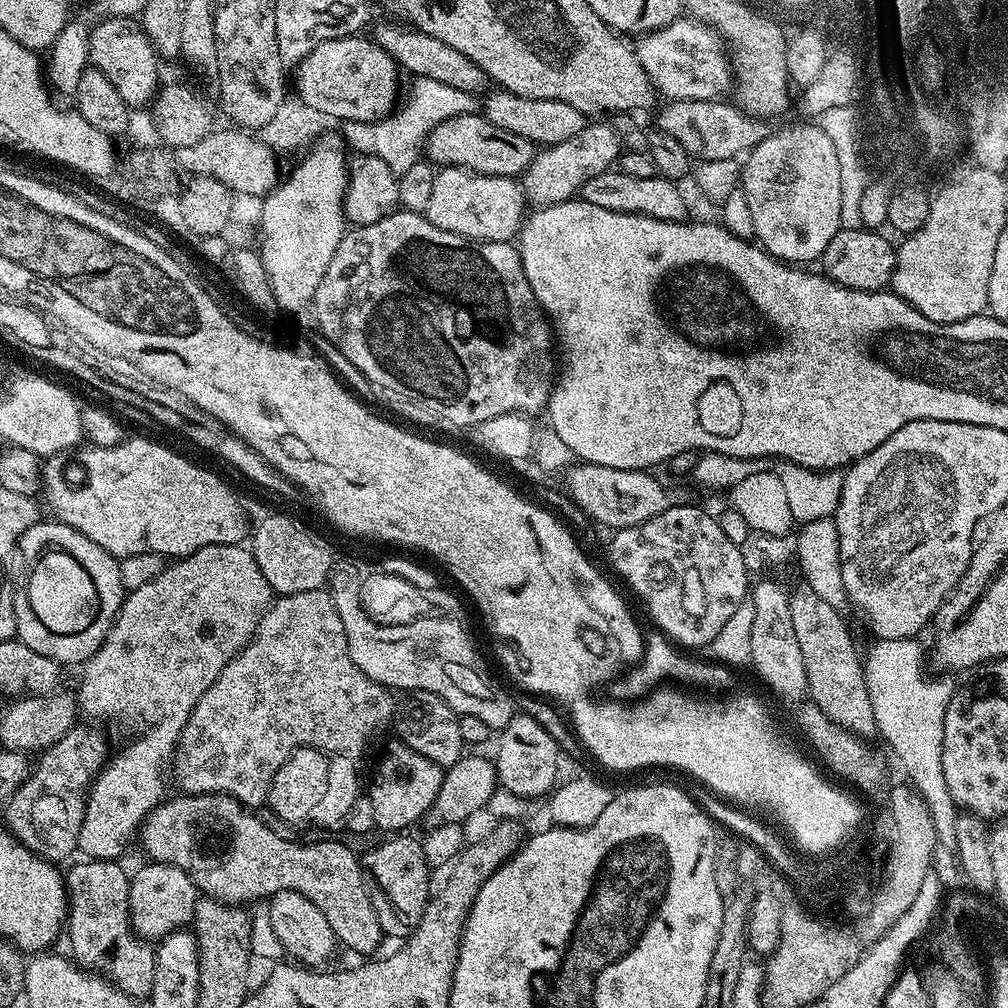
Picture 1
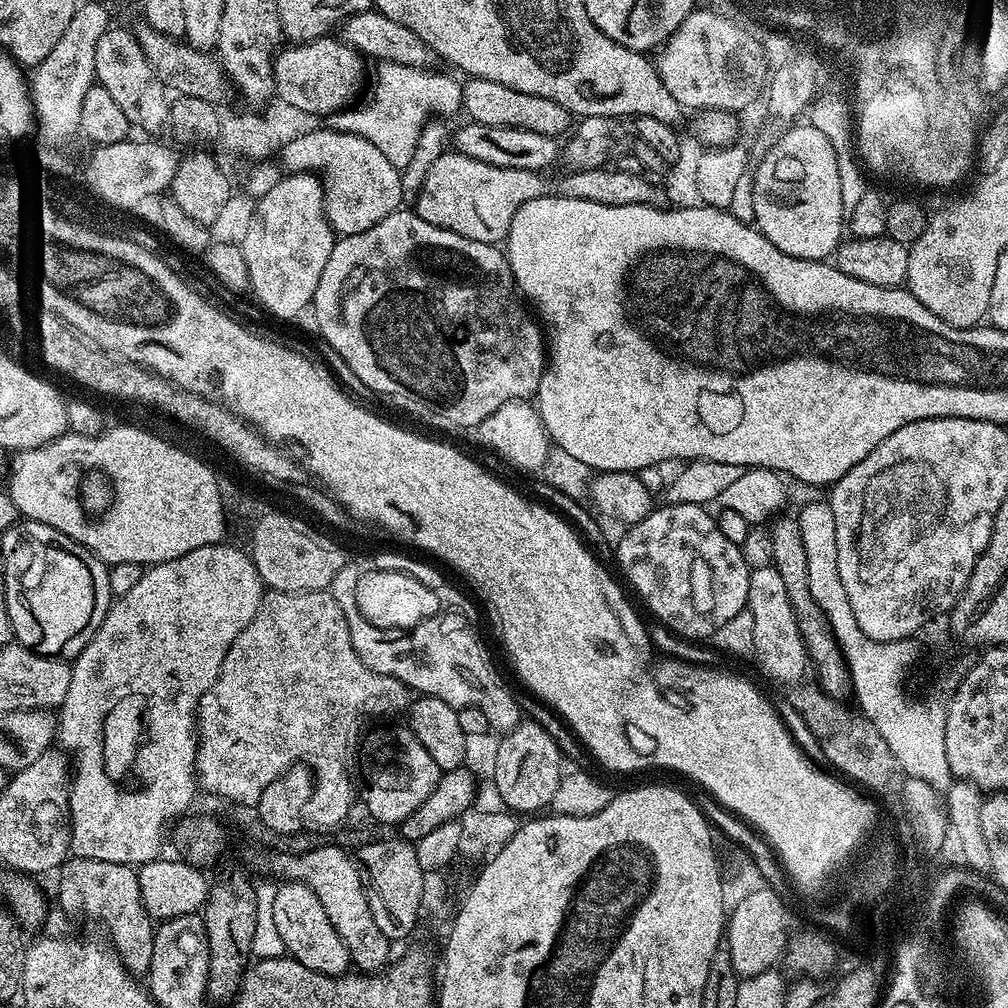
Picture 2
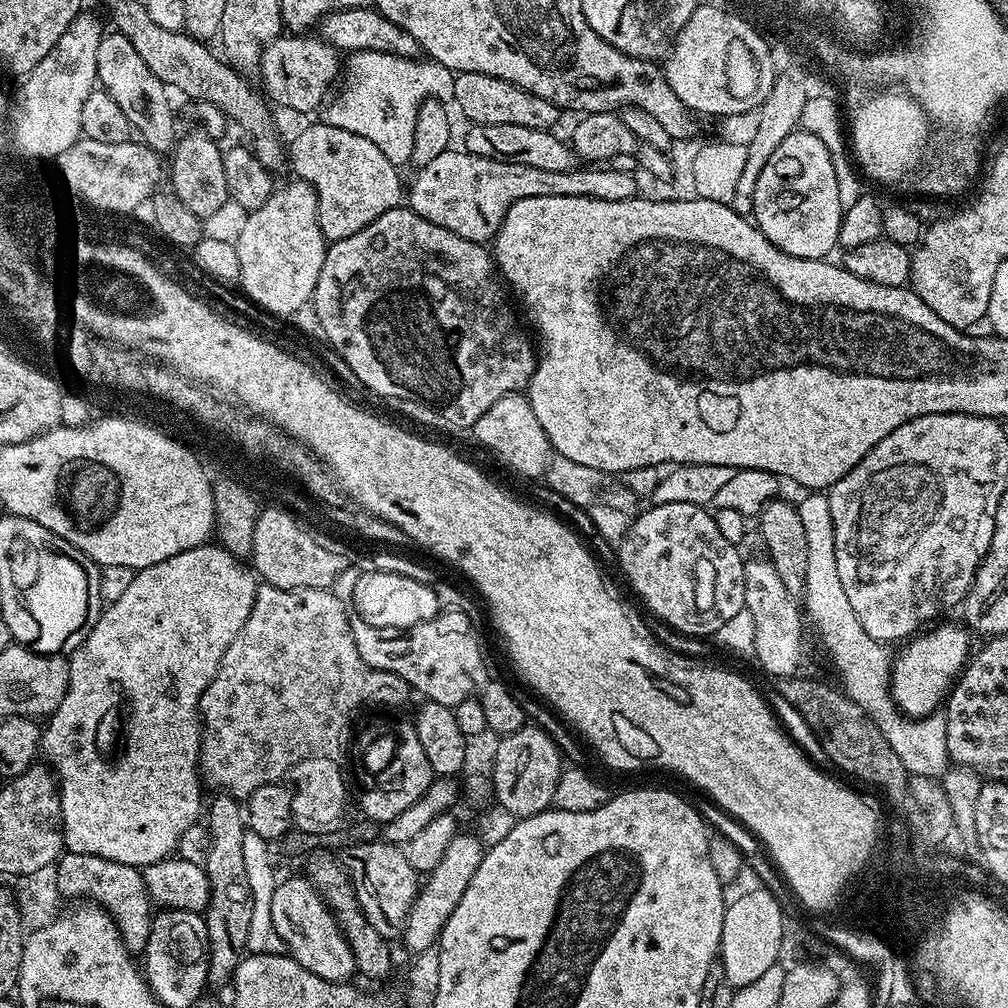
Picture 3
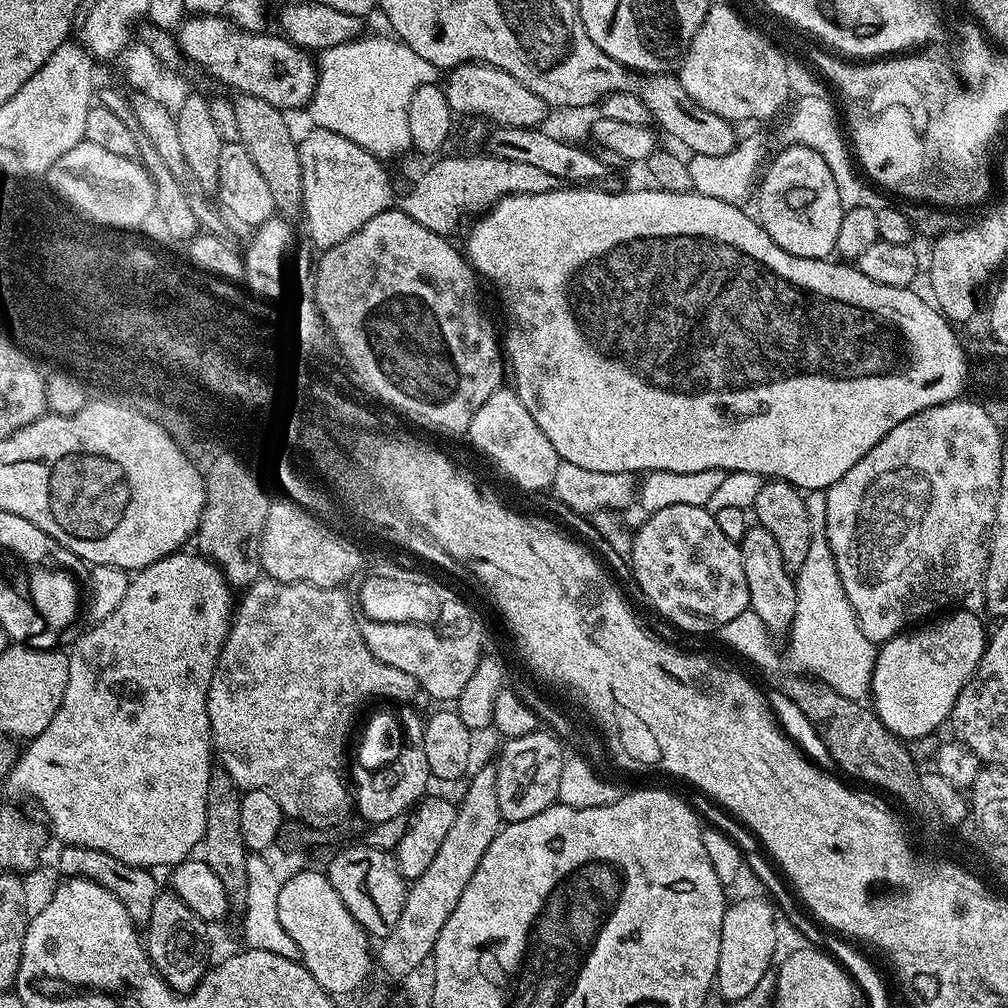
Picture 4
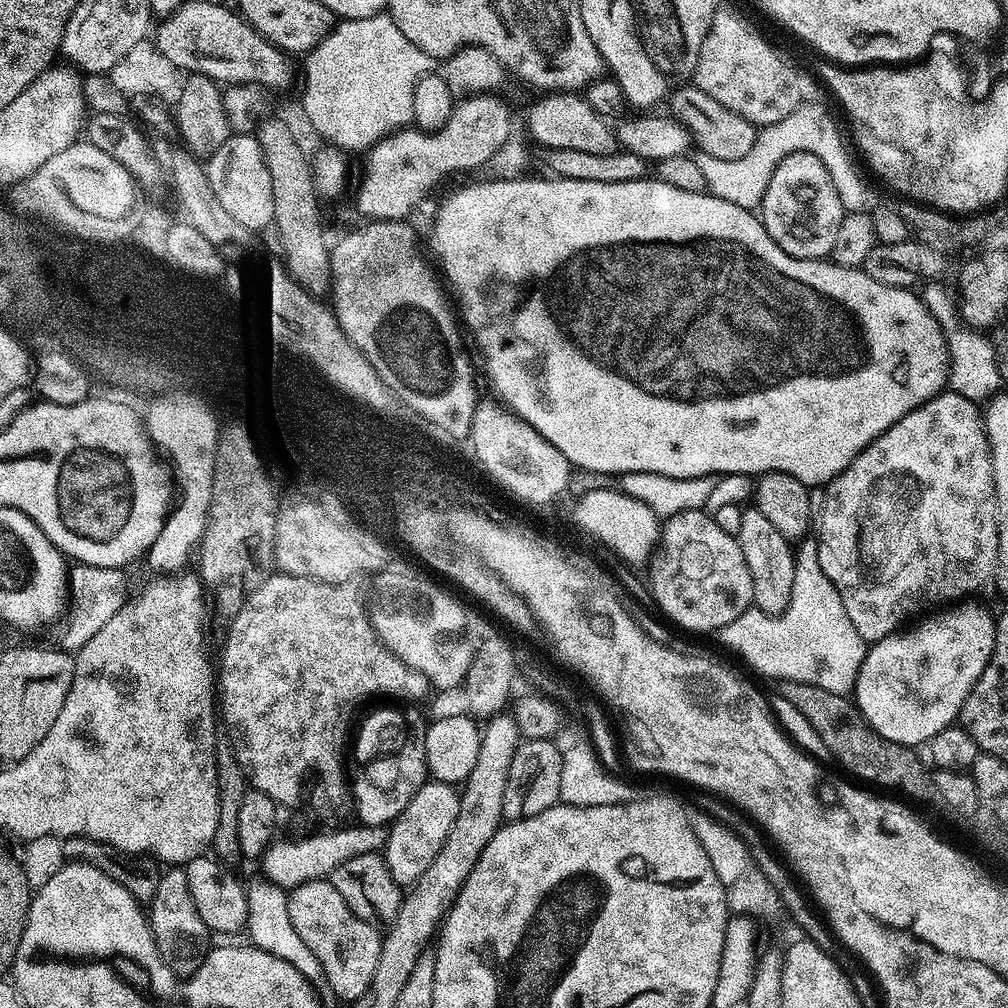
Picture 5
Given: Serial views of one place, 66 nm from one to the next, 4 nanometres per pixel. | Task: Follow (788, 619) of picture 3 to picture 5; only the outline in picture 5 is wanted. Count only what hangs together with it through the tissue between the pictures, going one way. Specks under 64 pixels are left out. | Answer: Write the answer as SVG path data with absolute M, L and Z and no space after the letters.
M755 506L742 511L742 530L738 530L735 538L740 544L742 558L746 558L746 566L750 570L750 578L754 586L753 605L770 616L778 616L785 612L792 600L796 573L793 545L786 538L782 538L778 530L774 530L772 523Z

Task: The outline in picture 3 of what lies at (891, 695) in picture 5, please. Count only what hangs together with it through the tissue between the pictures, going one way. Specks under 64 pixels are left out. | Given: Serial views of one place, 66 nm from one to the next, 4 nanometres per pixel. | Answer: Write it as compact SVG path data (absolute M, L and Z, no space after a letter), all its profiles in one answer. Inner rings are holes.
M937 623L933 632L925 631L916 634L903 645L899 653L895 653L892 661L892 701L908 718L923 718L933 715L936 708L945 703L946 697L969 659L967 627L959 628L956 624ZM928 632L928 633L927 633ZM925 635L925 636L924 636Z

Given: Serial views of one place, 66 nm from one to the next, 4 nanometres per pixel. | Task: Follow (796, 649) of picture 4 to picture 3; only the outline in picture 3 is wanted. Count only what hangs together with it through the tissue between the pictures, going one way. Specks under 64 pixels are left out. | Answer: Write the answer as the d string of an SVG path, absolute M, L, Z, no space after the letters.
M812 490L796 504L798 518L802 518L802 527L806 529L806 542L810 546L810 562L806 565L808 577L804 583L804 596L808 600L806 604L806 616L812 619L836 672L840 675L839 687L845 696L852 699L866 712L866 714L877 724L878 730L885 735L902 760L902 765L913 776L930 776L933 778L943 777L950 767L948 751L946 750L946 722L944 716L933 714L923 718L906 718L904 713L897 708L892 701L892 679L893 653L888 653L887 643L870 638L866 630L862 630L862 622L858 622L858 614L850 606L850 598L846 598L846 589L842 586L842 578L838 578L838 558L834 558L834 522L830 518L830 502L827 495L820 490Z

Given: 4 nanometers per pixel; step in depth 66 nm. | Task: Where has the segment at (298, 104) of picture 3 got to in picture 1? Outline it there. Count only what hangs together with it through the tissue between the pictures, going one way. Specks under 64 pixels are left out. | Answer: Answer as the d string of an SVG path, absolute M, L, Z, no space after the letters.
M360 34L343 36L322 42L322 46L314 46L306 59L294 68L295 95L299 100L306 106L314 106L315 109L332 115L336 122L370 122L391 116L401 95L401 69L396 60L376 44L375 39L363 40L364 38Z

